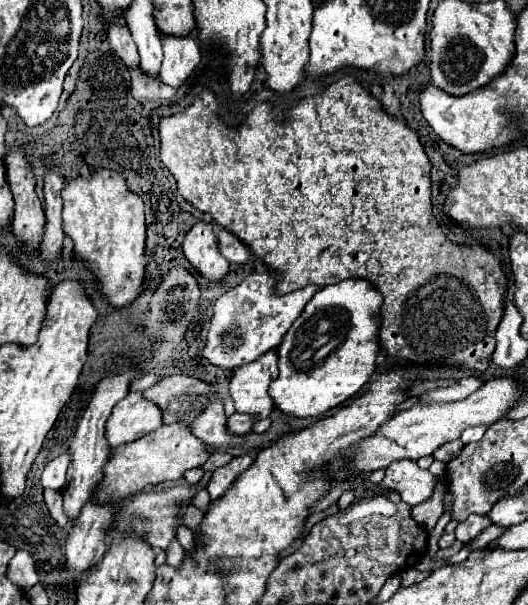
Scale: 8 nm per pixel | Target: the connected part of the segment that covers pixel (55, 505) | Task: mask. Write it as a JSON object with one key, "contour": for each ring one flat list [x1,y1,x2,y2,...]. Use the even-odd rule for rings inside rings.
{"contour":[[44,490,44,500,46,500,50,516,56,518,56,522,60,526,66,526,68,518,66,518,66,514,62,510,62,494,60,494,60,490]]}

